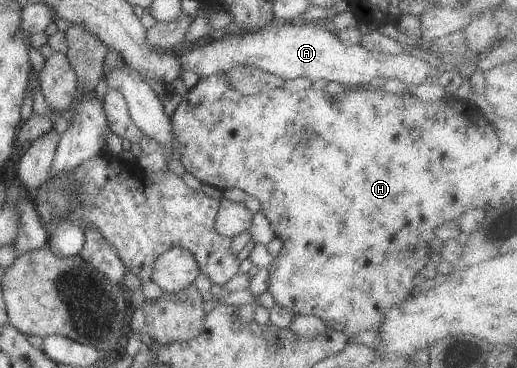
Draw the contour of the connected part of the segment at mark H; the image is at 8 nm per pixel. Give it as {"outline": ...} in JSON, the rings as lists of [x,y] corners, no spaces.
{"outline":[[[215,73],[214,75],[208,77],[201,77],[196,85],[191,87],[187,94],[184,95],[184,99],[180,102],[180,105],[176,108],[176,111],[171,115],[171,120],[173,123],[173,130],[175,131],[175,136],[177,137],[177,155],[180,157],[180,161],[184,164],[185,171],[188,171],[200,179],[203,184],[208,184],[214,186],[215,188],[226,190],[232,189],[233,187],[238,187],[242,191],[246,191],[247,195],[254,195],[256,199],[259,199],[261,203],[262,213],[268,218],[272,229],[276,236],[278,236],[283,243],[282,249],[276,258],[272,260],[272,263],[267,267],[269,270],[271,284],[268,291],[274,296],[275,303],[282,306],[286,310],[289,310],[292,314],[306,314],[309,316],[316,316],[317,318],[322,318],[325,321],[328,329],[338,330],[339,332],[345,332],[345,334],[350,337],[362,333],[362,331],[375,331],[378,333],[378,329],[383,322],[384,316],[388,309],[393,308],[395,305],[401,304],[404,300],[407,300],[414,291],[414,283],[412,279],[416,277],[416,273],[424,267],[429,262],[429,254],[434,252],[434,250],[429,249],[432,240],[438,238],[434,234],[437,227],[440,227],[443,223],[449,221],[456,221],[458,217],[464,215],[467,211],[472,210],[472,201],[474,201],[474,185],[476,185],[476,173],[480,169],[486,167],[486,161],[490,161],[488,157],[494,155],[500,147],[500,141],[498,141],[498,135],[496,135],[496,130],[492,127],[492,123],[478,111],[478,109],[470,109],[474,107],[470,101],[460,101],[460,99],[454,99],[454,95],[445,96],[442,99],[436,100],[435,102],[425,102],[420,98],[417,98],[413,93],[391,93],[384,90],[384,88],[378,89],[365,89],[363,87],[345,88],[341,94],[330,94],[326,90],[317,90],[315,88],[304,88],[303,90],[287,90],[282,86],[275,88],[268,88],[262,90],[260,93],[254,95],[248,95],[240,93],[238,90],[234,89],[228,83],[228,76],[225,73]]]}

